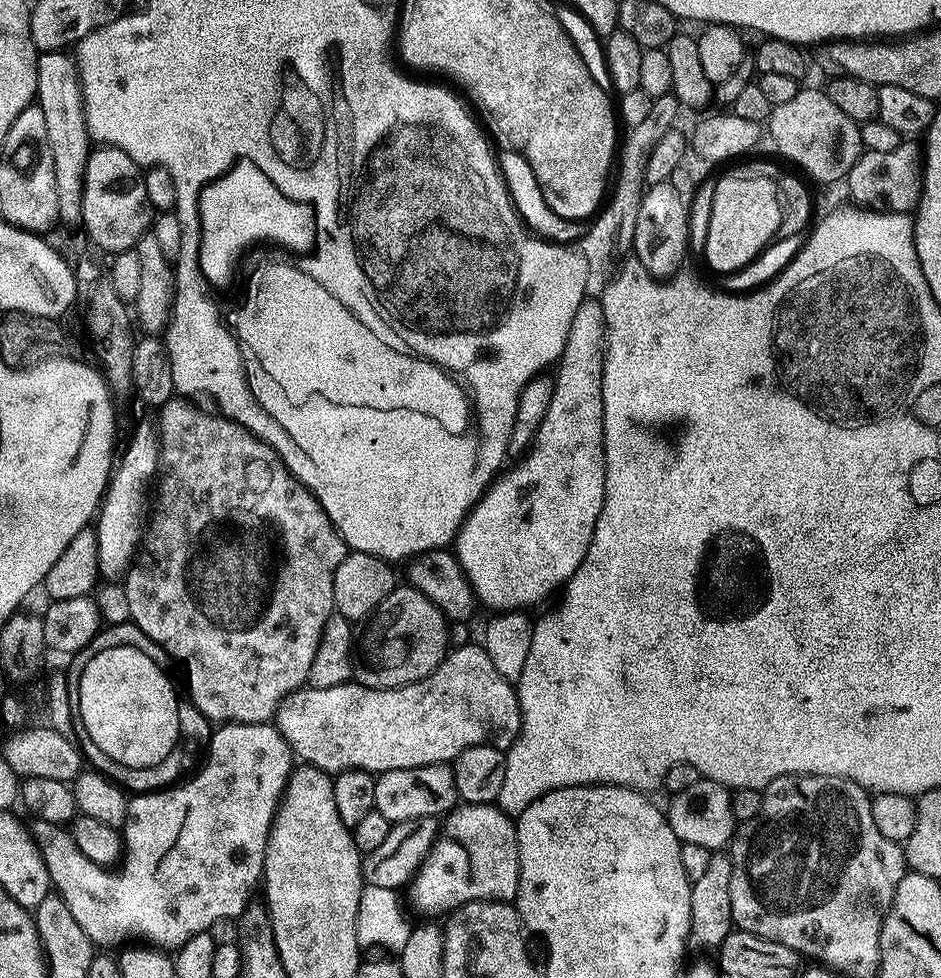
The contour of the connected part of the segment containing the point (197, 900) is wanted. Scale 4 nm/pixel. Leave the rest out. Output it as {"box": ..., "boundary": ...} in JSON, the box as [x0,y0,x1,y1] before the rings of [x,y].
{"box":[30,736,282,950],"boundary":[[[210,736],[204,756],[205,766],[202,767],[192,779],[173,785],[167,789],[159,789],[154,792],[139,793],[133,795],[128,802],[128,817],[122,829],[123,851],[126,855],[122,860],[120,876],[113,880],[96,880],[98,867],[92,861],[88,861],[83,851],[78,848],[74,835],[67,827],[59,824],[51,824],[45,820],[33,819],[30,824],[30,835],[36,841],[38,850],[46,862],[46,870],[52,879],[52,886],[55,895],[60,896],[70,906],[70,914],[74,914],[74,922],[82,926],[85,934],[92,939],[93,945],[112,944],[115,940],[123,938],[127,932],[136,931],[140,936],[146,936],[153,945],[168,950],[175,950],[183,945],[193,936],[194,933],[209,931],[216,920],[220,918],[237,919],[242,916],[245,909],[253,899],[252,890],[261,883],[264,874],[265,850],[268,845],[269,834],[272,829],[272,823],[275,820],[276,811],[282,800],[282,795],[278,793],[278,788],[272,788],[274,782],[268,782],[272,774],[265,774],[263,765],[249,764],[246,767],[235,767],[233,764],[220,764],[216,761],[216,740]]]}

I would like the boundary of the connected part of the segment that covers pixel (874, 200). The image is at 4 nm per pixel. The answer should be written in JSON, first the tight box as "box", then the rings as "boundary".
{"box":[846,142,922,213],"boundary":[[[901,142],[896,149],[885,153],[861,151],[846,177],[848,192],[855,203],[865,210],[911,213],[920,203],[922,183],[922,152],[912,142]]]}

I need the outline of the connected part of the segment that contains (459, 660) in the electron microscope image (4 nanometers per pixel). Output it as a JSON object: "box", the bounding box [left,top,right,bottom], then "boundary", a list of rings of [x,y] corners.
{"box":[274,642,522,774],"boundary":[[[476,642],[461,648],[453,647],[426,679],[403,684],[401,688],[364,688],[355,682],[329,688],[302,687],[290,693],[280,704],[274,723],[293,753],[304,759],[301,761],[305,765],[320,768],[329,774],[349,772],[354,768],[379,774],[403,768],[448,764],[462,750],[489,743],[491,732],[496,732],[494,743],[501,750],[507,749],[522,732],[520,700],[513,681],[498,672],[487,650]]]}

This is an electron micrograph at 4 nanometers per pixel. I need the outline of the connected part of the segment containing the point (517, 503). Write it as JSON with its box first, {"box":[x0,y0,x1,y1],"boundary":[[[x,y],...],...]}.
{"box":[454,298,605,610],"boundary":[[[585,298],[570,324],[566,346],[555,365],[554,394],[550,398],[550,410],[546,410],[546,418],[542,418],[536,441],[514,472],[505,471],[487,485],[454,541],[456,561],[469,576],[483,607],[485,604],[494,608],[492,610],[524,610],[528,608],[527,604],[546,599],[555,588],[563,589],[567,585],[578,566],[582,566],[586,550],[590,550],[594,526],[598,514],[602,514],[604,501],[602,374],[605,351],[604,308],[599,299]]]}

